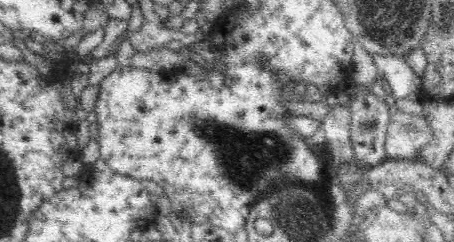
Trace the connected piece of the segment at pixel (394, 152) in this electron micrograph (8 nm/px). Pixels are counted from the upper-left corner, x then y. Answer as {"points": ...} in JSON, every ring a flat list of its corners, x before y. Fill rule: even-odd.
{"points":[[392,111,385,151,389,159,418,159,418,154,433,140,433,131,424,115]]}

